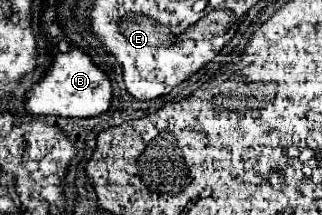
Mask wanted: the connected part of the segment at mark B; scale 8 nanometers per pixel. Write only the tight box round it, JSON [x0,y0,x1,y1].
[25,48,111,116]

